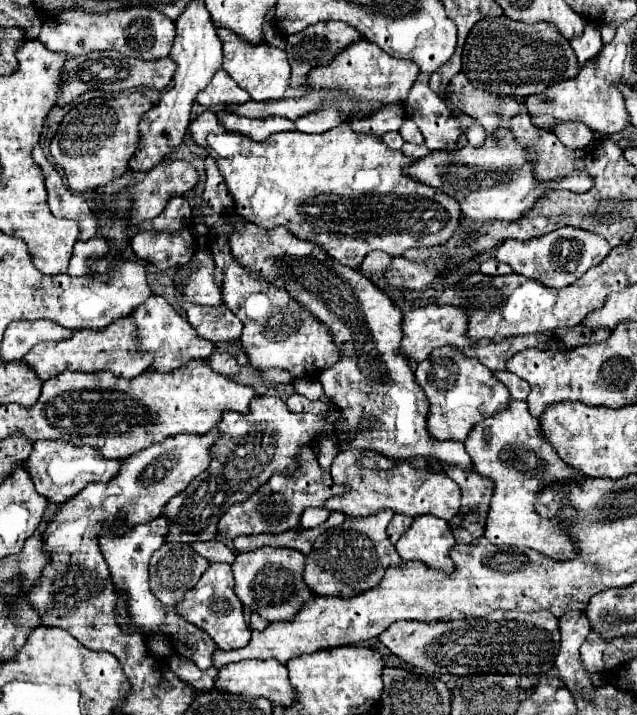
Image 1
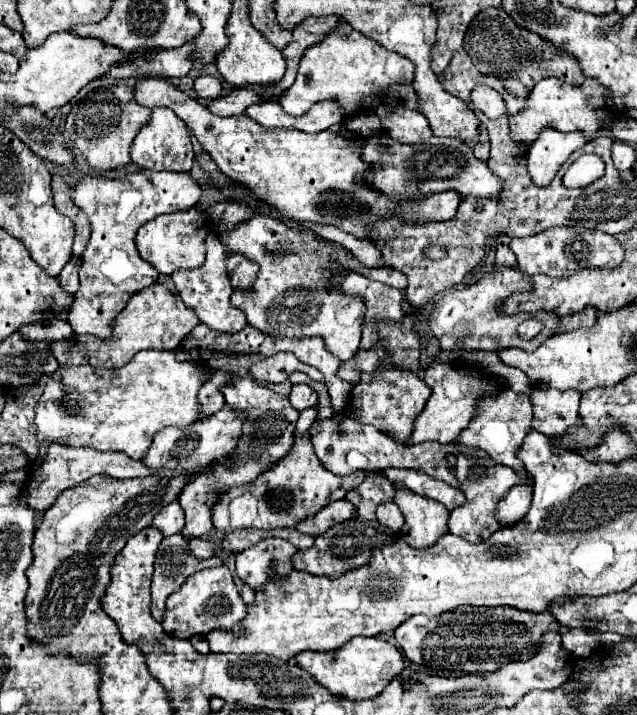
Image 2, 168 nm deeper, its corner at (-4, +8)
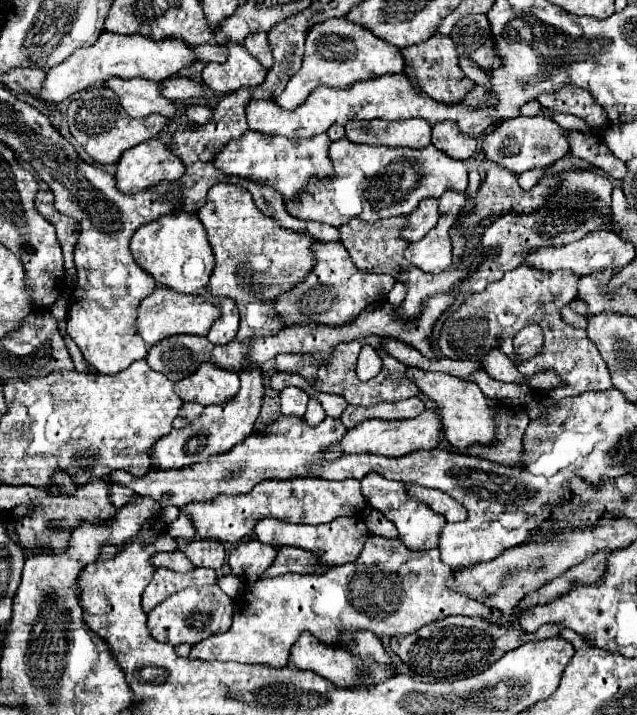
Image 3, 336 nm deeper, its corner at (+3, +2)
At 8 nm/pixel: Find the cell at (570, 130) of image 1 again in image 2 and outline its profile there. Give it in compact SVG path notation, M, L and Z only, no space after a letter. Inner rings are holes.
M544 128L527 151L529 175L533 175L533 181L537 181L537 185L549 185L567 157L573 151L583 149L585 143L589 143L589 139L583 131L561 133Z

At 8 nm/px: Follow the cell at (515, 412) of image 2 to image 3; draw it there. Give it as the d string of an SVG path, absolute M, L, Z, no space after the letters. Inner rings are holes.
M408 367L406 377L410 381L414 381L418 385L418 389L436 403L440 417L442 417L442 425L444 425L444 435L452 443L452 447L456 447L458 451L464 451L466 447L470 447L474 443L486 445L486 443L494 441L496 421L492 419L488 399L478 389L478 385L458 379L458 377L450 377L448 373L436 373L436 371L430 373L430 371L422 371L416 367Z

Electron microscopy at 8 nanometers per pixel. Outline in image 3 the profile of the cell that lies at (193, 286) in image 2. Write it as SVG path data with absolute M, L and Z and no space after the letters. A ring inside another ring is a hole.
M204 289L200 295L210 297L222 309L222 317L212 325L212 329L208 333L208 339L214 345L226 345L226 343L230 343L236 337L238 323L240 323L240 315L238 315L238 309L236 309L234 301L230 301L230 299L216 299L208 289Z

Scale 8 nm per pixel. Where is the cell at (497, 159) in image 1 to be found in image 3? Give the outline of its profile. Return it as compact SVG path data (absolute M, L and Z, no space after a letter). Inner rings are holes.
M346 139L332 141L328 149L328 157L334 165L334 171L320 179L310 177L310 183L298 193L294 199L284 199L286 211L302 221L320 221L328 223L332 227L344 225L348 219L358 217L362 221L378 221L384 217L396 217L396 215L410 215L418 203L426 197L440 197L444 191L466 191L468 185L468 173L462 161L454 161L452 157L446 157L446 153L438 151L434 145L428 145L424 149L410 149L410 147L386 147L386 145L358 145L350 143Z

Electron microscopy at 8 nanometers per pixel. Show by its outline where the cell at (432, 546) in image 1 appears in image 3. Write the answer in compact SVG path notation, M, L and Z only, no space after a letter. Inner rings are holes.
M368 473L362 479L362 495L364 495L364 499L366 499L366 503L370 507L380 511L386 519L390 519L396 525L396 529L400 533L400 541L404 541L404 545L408 549L412 549L412 551L426 551L426 549L438 547L440 531L446 525L446 519L442 515L434 513L428 505L412 499L408 495L404 483L382 479L378 473Z

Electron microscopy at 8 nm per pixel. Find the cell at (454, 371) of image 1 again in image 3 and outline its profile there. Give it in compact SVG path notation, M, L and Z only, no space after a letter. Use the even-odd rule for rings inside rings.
M426 409L414 419L406 421L384 421L384 419L368 419L352 429L346 431L342 441L330 445L326 449L326 461L332 461L334 457L348 455L348 453L374 453L374 455L384 455L384 457L402 457L412 451L420 449L434 449L440 443L440 433L442 433L442 423L438 409Z

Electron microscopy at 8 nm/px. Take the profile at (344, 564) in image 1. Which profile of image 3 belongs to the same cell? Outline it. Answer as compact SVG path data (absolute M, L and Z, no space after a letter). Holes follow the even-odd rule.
M280 547L274 563L260 577L278 577L282 573L300 573L306 575L316 567L314 553L308 553L298 547Z

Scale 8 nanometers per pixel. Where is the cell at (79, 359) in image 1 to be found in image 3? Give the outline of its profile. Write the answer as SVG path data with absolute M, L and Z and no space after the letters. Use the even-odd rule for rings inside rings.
M156 289L150 297L146 297L138 309L138 333L146 341L146 347L162 341L164 337L172 337L178 333L190 335L208 335L210 327L220 319L220 309L210 299L200 295L184 295L172 289Z

